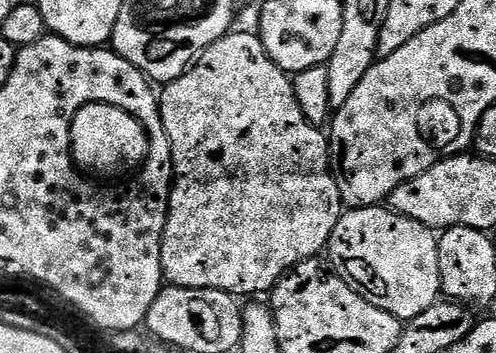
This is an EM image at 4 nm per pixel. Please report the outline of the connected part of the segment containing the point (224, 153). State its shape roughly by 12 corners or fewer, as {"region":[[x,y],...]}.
{"region":[[256,31],[159,92],[161,274],[268,293],[343,205]]}

